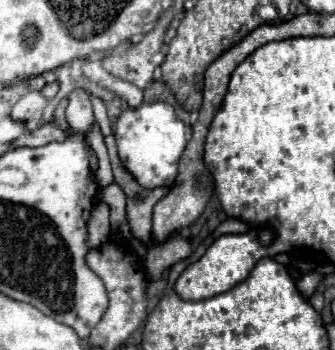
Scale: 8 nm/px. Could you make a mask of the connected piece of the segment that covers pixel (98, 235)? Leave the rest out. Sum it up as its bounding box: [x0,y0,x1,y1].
[88,204,110,248]

